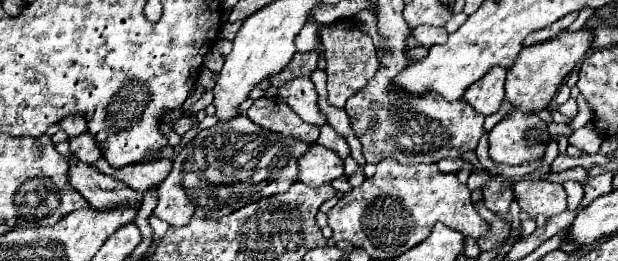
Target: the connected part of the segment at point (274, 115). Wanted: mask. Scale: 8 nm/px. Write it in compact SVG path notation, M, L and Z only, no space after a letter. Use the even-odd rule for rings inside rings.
M274 98L254 100L254 104L246 112L246 116L270 132L292 136L292 138L308 142L308 144L316 142L316 138L320 134L320 128L302 122L302 118L298 114L294 114L288 106L282 106Z

